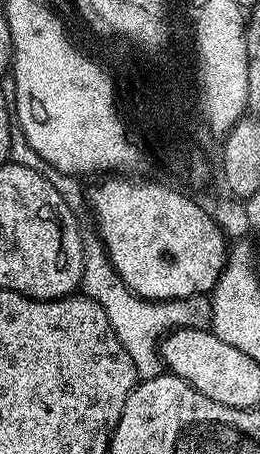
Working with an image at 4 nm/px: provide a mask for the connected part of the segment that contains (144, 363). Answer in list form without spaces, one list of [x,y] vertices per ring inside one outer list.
[[[87,240],[86,266],[82,272],[81,292],[91,297],[100,307],[104,307],[104,315],[108,315],[108,323],[112,323],[112,331],[116,331],[116,339],[124,343],[124,351],[132,355],[132,363],[136,367],[139,378],[147,381],[163,372],[162,354],[159,353],[160,342],[171,330],[182,328],[205,329],[211,324],[210,297],[195,295],[186,301],[146,301],[138,297],[122,282],[120,275],[112,267],[110,256],[102,247],[101,240]]]

